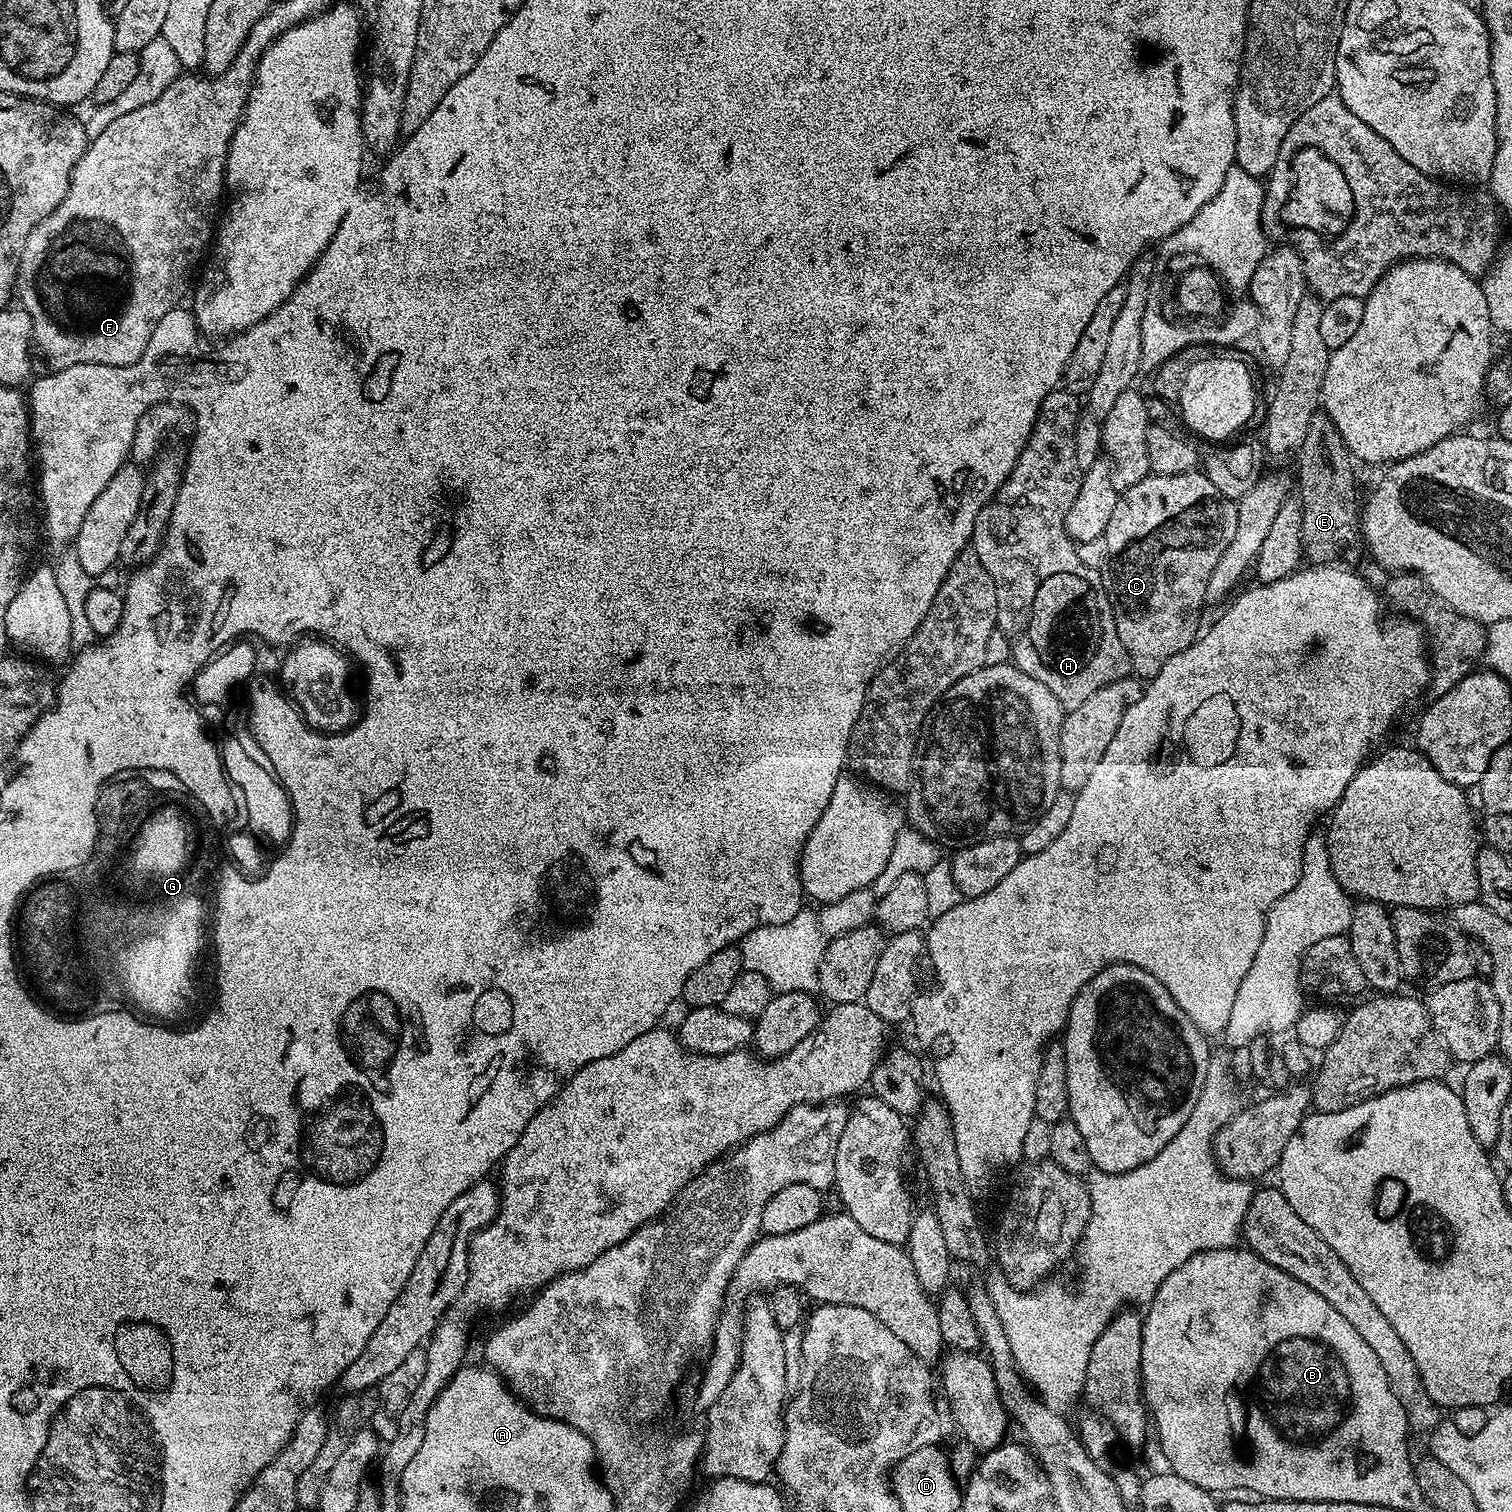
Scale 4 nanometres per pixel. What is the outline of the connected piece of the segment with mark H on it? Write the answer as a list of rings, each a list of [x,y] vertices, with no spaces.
[[[1057,390],[1046,394],[1046,398],[1036,414],[1032,433],[1028,435],[1028,444],[1022,450],[1022,454],[1018,458],[1014,470],[1006,478],[1006,482],[978,514],[970,541],[971,551],[978,554],[978,562],[982,562],[982,566],[986,566],[986,574],[990,574],[990,578],[994,578],[994,586],[998,594],[996,623],[998,631],[1006,634],[1008,639],[1011,663],[1021,668],[1026,674],[1030,674],[1030,678],[1038,678],[1038,682],[1042,682],[1042,686],[1046,686],[1046,690],[1050,690],[1050,694],[1054,694],[1054,698],[1058,700],[1065,713],[1072,712],[1078,706],[1082,706],[1082,702],[1086,702],[1086,698],[1090,698],[1090,694],[1094,694],[1094,690],[1102,690],[1102,686],[1106,686],[1110,682],[1129,679],[1132,672],[1132,663],[1126,654],[1126,646],[1122,646],[1122,638],[1118,638],[1118,630],[1112,617],[1112,603],[1108,600],[1108,592],[1104,589],[1099,571],[1082,563],[1082,558],[1078,558],[1076,544],[1069,538],[1067,530],[1064,529],[1064,519],[1070,506],[1074,504],[1074,498],[1078,498],[1082,479],[1082,471],[1074,454],[1075,426],[1082,415],[1080,404],[1081,401],[1073,392]]]

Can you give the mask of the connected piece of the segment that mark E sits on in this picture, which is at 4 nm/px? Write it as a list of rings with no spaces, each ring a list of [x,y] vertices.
[[[1317,410],[1314,418],[1308,423],[1306,438],[1295,453],[1294,461],[1300,467],[1300,493],[1298,499],[1302,506],[1302,546],[1304,556],[1312,564],[1326,564],[1337,559],[1340,548],[1352,548],[1358,544],[1358,500],[1356,504],[1356,476],[1352,473],[1354,457],[1344,445],[1342,434],[1334,422],[1322,410]]]

